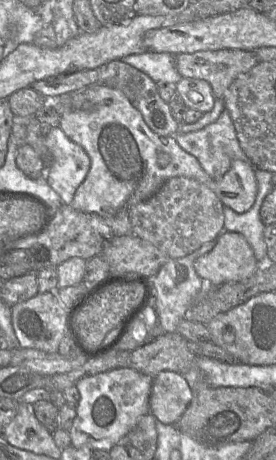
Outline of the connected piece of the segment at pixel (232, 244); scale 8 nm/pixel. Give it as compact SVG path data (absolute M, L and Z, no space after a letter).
M222 231L214 248L194 262L196 273L212 287L240 282L258 269L259 263L245 239L237 232Z

